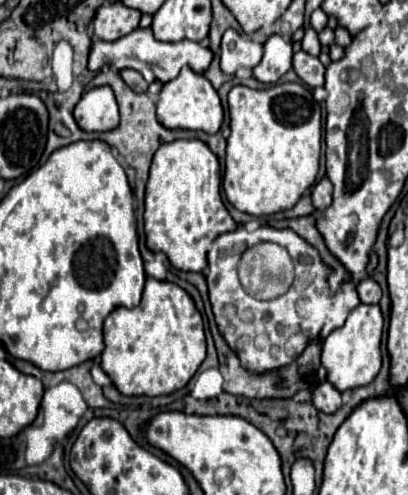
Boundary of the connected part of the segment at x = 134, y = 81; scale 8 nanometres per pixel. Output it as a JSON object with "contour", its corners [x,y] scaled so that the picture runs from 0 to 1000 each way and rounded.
{"contour":[[[299,141],[294,154],[299,154],[299,162],[304,162],[328,186],[358,186],[358,182],[363,182],[363,166],[348,158],[343,145],[328,145],[328,141]]]}

